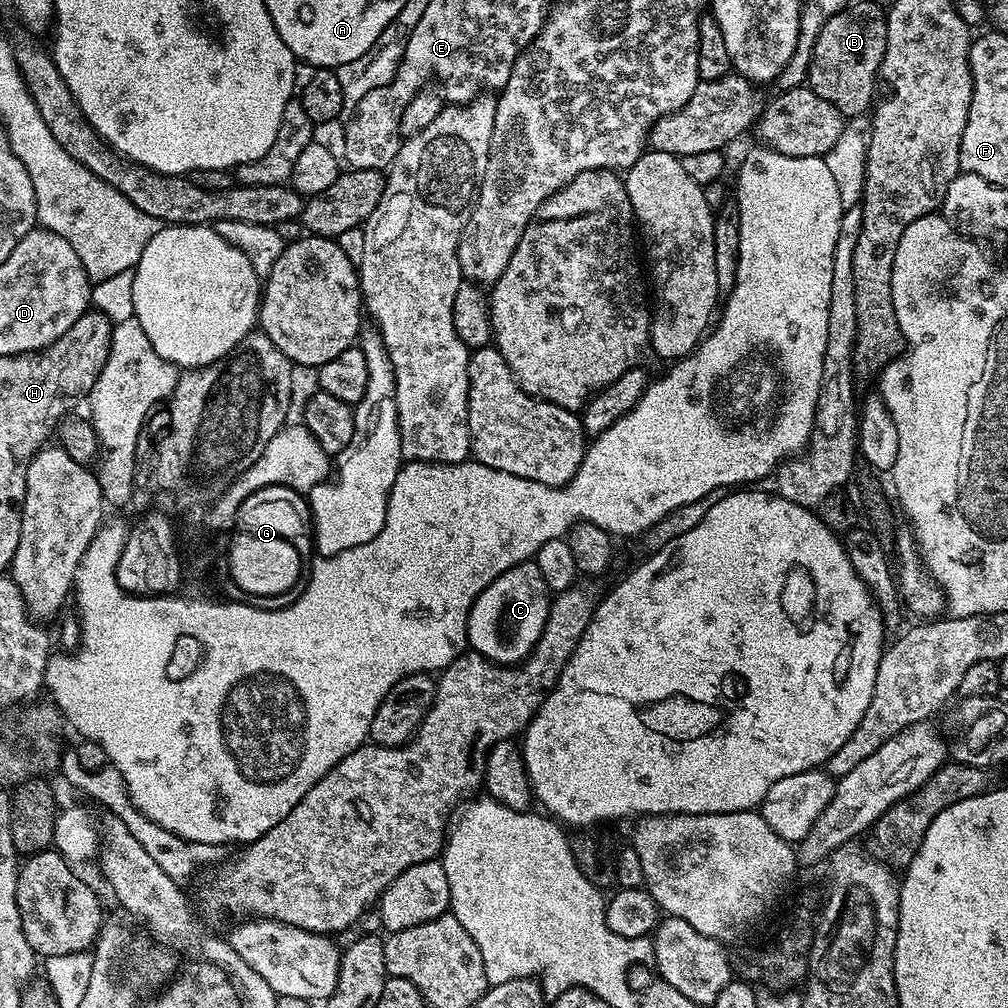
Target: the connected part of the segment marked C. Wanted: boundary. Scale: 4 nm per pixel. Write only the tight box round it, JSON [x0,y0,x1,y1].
[467,562,553,666]

